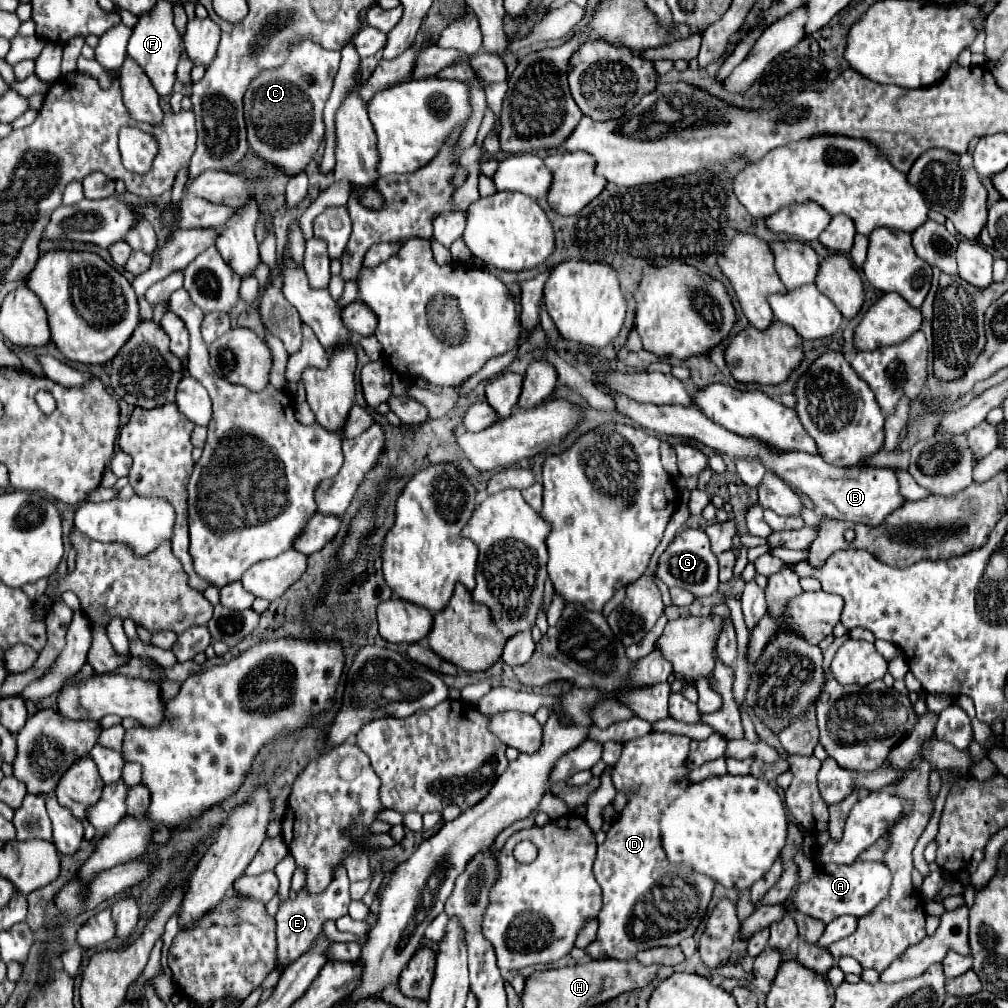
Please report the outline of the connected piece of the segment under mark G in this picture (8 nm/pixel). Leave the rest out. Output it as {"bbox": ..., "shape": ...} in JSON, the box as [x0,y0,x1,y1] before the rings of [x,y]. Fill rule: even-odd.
{"bbox":[658,529,718,597],"shape":[[[684,529],[660,555],[658,577],[668,587],[680,587],[694,597],[708,597],[718,589],[718,559],[710,551],[710,539],[702,529]]]}

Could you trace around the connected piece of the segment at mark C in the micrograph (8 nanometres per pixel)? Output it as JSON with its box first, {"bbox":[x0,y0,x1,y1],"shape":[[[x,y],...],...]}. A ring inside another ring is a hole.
{"bbox":[244,41,340,175],"shape":[[[302,41],[290,49],[290,55],[280,69],[262,71],[244,95],[250,149],[284,169],[288,175],[302,173],[318,145],[324,141],[322,111],[330,97],[338,63],[340,51],[326,51],[314,41]],[[304,75],[310,79],[304,81]]]}

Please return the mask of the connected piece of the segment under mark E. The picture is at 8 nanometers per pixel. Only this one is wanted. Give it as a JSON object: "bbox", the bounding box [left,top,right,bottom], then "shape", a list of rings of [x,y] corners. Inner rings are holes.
{"bbox":[276,869,350,968],"shape":[[[338,869],[334,881],[330,883],[330,887],[320,893],[320,895],[308,895],[304,889],[298,891],[298,897],[292,901],[284,901],[280,903],[280,909],[276,913],[276,968],[281,966],[287,967],[293,963],[300,955],[305,953],[314,941],[316,935],[322,933],[322,921],[326,919],[338,919],[342,915],[348,913],[348,903],[350,903],[350,895],[348,895],[348,877],[346,877],[346,869]]]}

